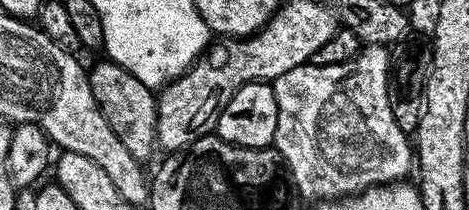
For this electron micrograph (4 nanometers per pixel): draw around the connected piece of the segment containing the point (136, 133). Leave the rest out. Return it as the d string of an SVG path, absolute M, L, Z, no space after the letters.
M101 60L94 67L89 67L88 77L92 96L104 116L108 120L108 128L120 136L120 144L132 152L132 156L139 160L147 160L156 151L158 133L156 120L158 119L158 100L155 91L149 86L140 84L132 72L128 72L120 64L109 60Z

